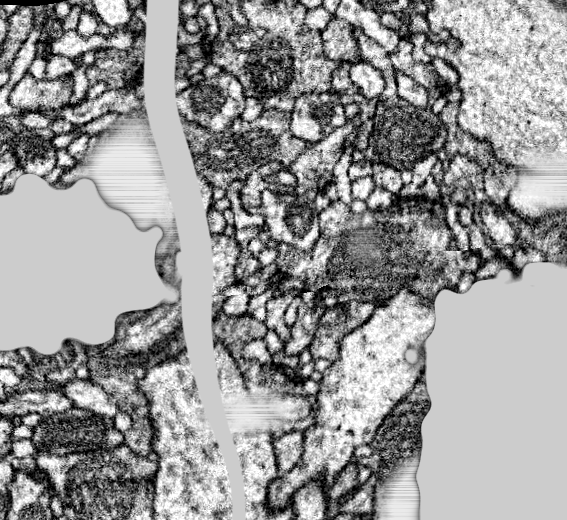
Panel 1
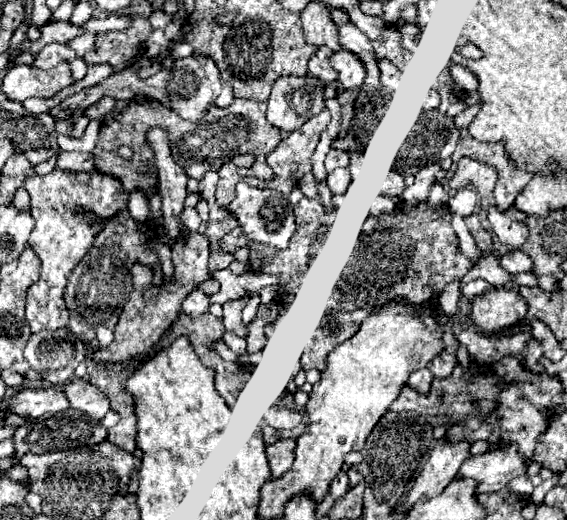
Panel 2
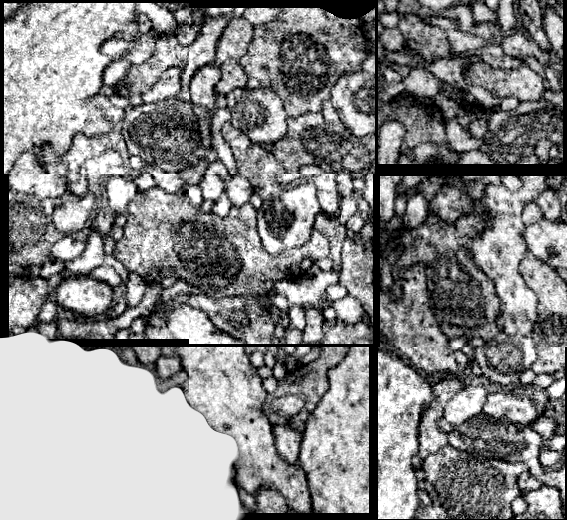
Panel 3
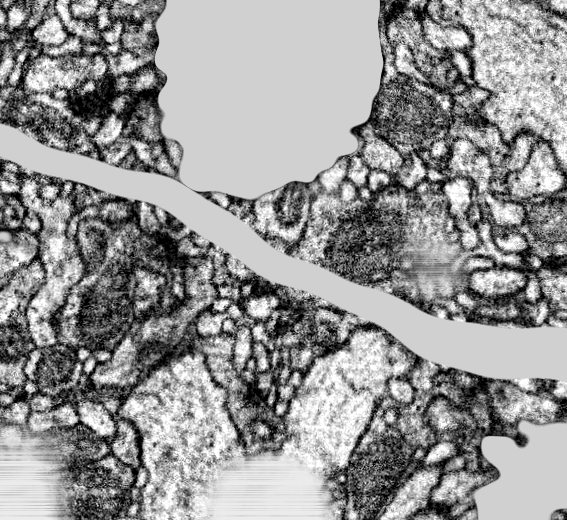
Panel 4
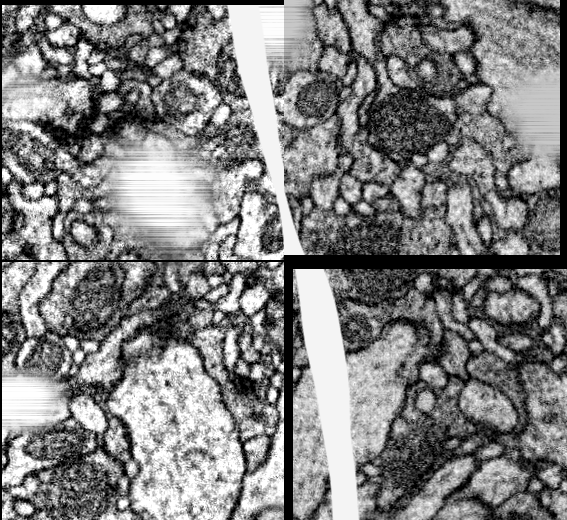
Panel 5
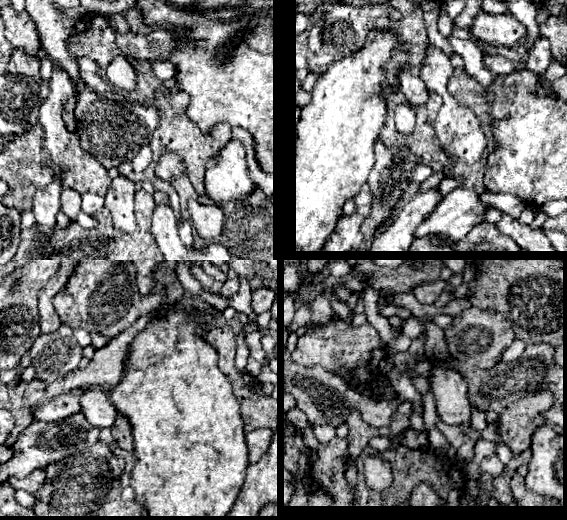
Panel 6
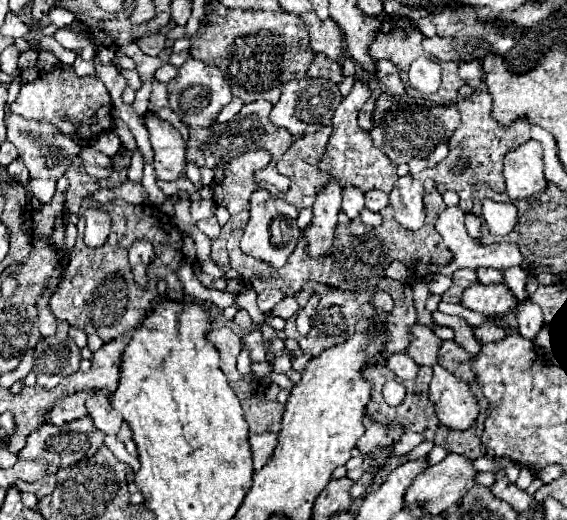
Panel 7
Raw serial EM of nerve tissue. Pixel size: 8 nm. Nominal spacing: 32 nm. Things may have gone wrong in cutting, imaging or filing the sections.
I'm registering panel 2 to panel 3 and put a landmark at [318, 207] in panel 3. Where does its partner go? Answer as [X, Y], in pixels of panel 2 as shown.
[233, 205]

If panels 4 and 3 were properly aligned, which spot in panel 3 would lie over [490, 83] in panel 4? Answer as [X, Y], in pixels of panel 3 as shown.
[80, 89]

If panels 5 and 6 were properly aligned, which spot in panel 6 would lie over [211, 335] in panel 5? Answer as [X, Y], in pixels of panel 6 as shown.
[223, 332]

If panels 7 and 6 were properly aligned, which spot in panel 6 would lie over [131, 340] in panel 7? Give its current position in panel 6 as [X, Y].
[132, 338]

